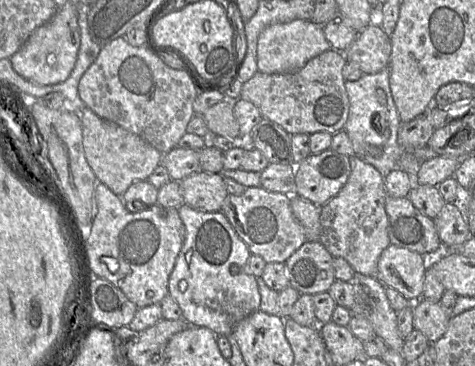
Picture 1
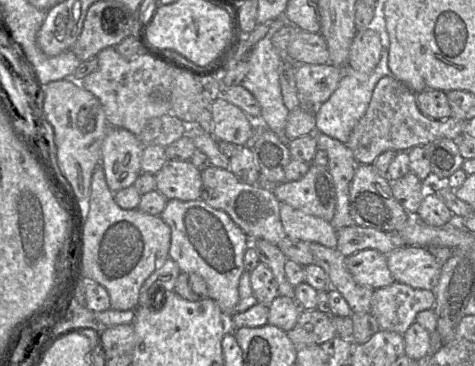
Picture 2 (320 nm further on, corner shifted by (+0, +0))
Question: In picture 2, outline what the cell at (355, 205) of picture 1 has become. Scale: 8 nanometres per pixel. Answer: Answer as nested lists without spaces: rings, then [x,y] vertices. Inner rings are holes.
[[[315,132],[314,135],[318,149],[323,149],[328,154],[328,170],[335,183],[336,208],[330,223],[335,230],[354,225],[350,215],[349,189],[359,163],[345,143],[320,132]]]

